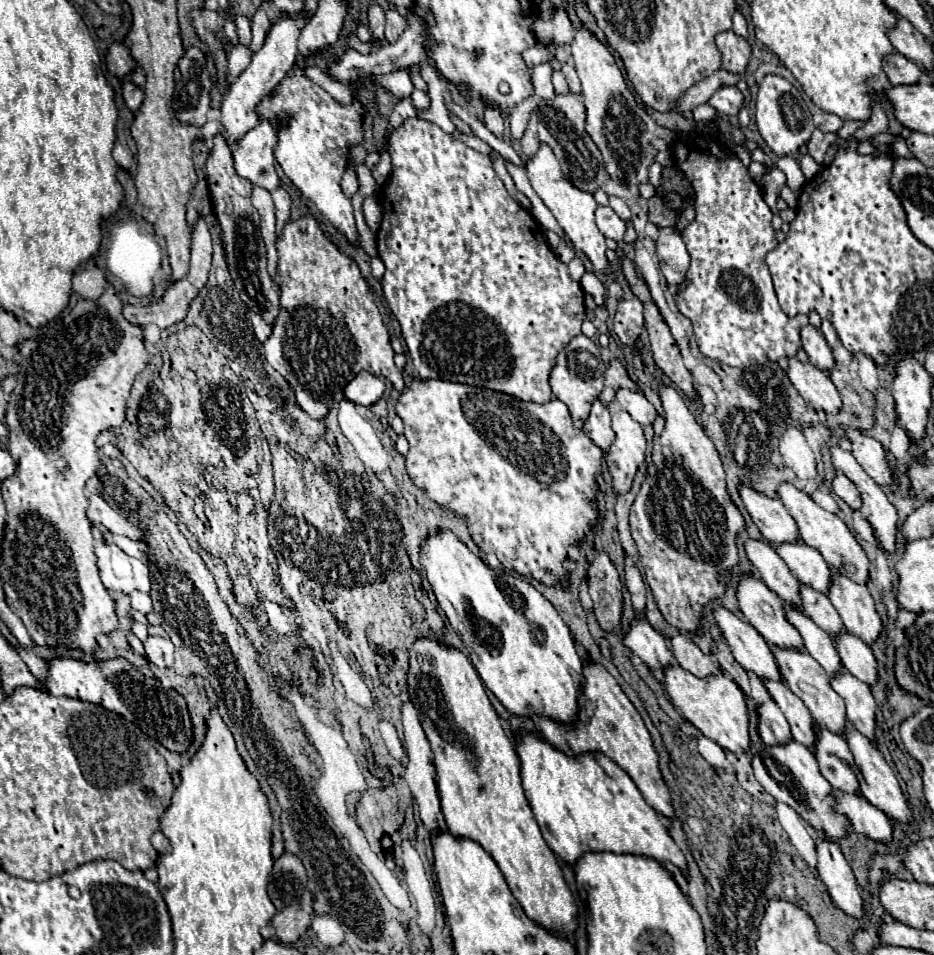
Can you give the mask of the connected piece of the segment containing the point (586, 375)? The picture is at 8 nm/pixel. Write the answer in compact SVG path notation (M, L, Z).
M584 334L576 336L560 352L560 356L556 360L556 366L552 368L552 374L550 374L550 386L552 386L554 396L568 406L570 416L574 420L586 420L588 418L592 402L600 396L600 392L604 388L604 370L606 370L606 366L600 358L600 348L596 346L594 340L590 340Z

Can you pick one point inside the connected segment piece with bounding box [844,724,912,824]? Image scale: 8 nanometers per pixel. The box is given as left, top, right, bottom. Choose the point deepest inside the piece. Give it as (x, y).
(880, 787)

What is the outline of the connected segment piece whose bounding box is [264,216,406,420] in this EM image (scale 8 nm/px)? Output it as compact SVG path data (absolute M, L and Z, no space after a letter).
M312 216L290 220L282 234L276 238L278 248L278 274L280 274L280 314L270 338L264 342L264 356L274 370L278 370L294 390L296 404L314 420L324 420L332 402L344 398L346 384L360 372L368 370L374 376L384 376L392 386L402 392L404 376L394 366L394 350L390 336L382 324L382 314L374 296L362 278L356 262L344 256L320 230Z

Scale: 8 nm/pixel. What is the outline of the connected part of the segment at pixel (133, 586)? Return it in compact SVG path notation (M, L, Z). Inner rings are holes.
M98 540L94 548L98 556L100 578L108 590L118 590L124 594L130 594L132 590L150 592L152 578L148 564L124 554L118 546L104 540Z

